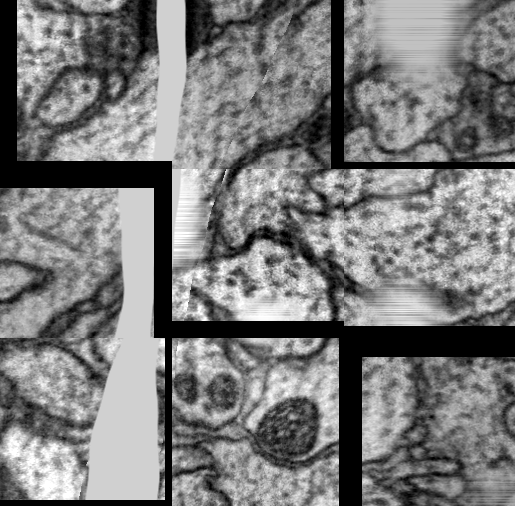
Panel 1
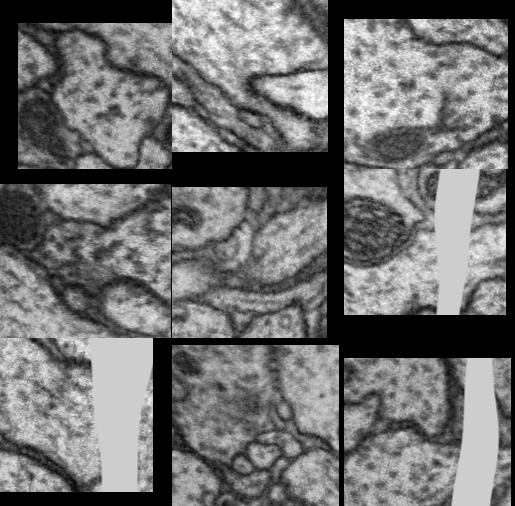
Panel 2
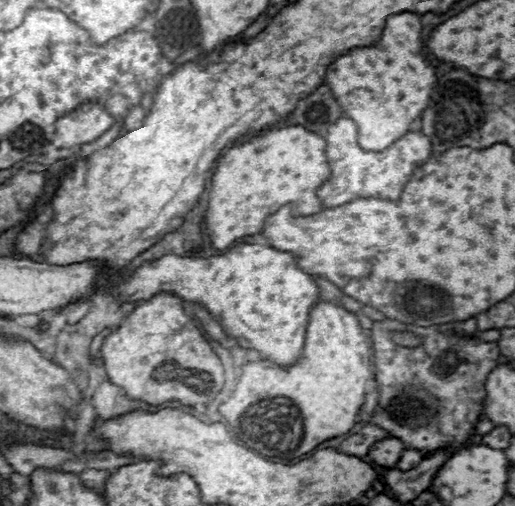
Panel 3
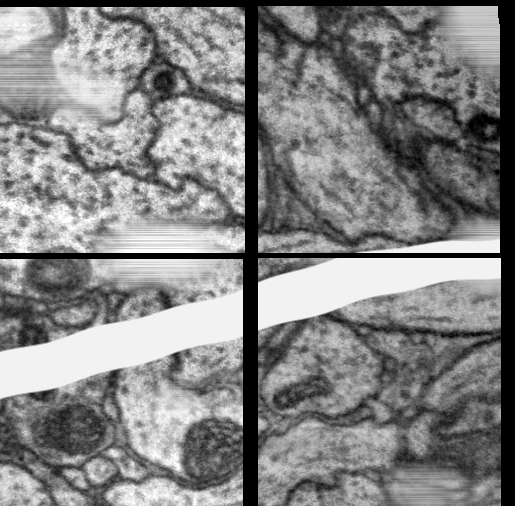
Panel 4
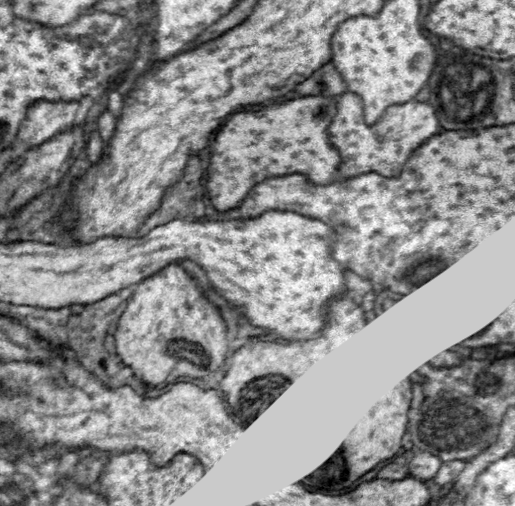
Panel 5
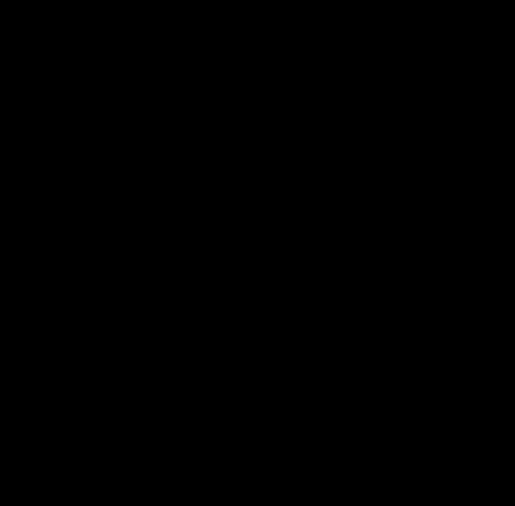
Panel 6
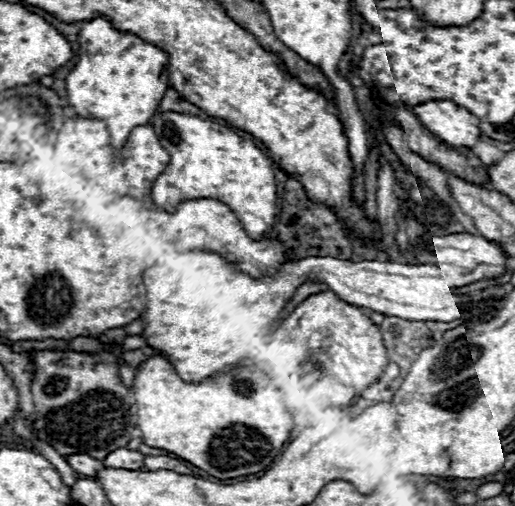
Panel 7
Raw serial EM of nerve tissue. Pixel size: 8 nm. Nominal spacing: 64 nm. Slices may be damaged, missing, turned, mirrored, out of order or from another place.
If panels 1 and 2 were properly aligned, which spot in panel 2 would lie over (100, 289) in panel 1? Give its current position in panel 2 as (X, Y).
(220, 99)

